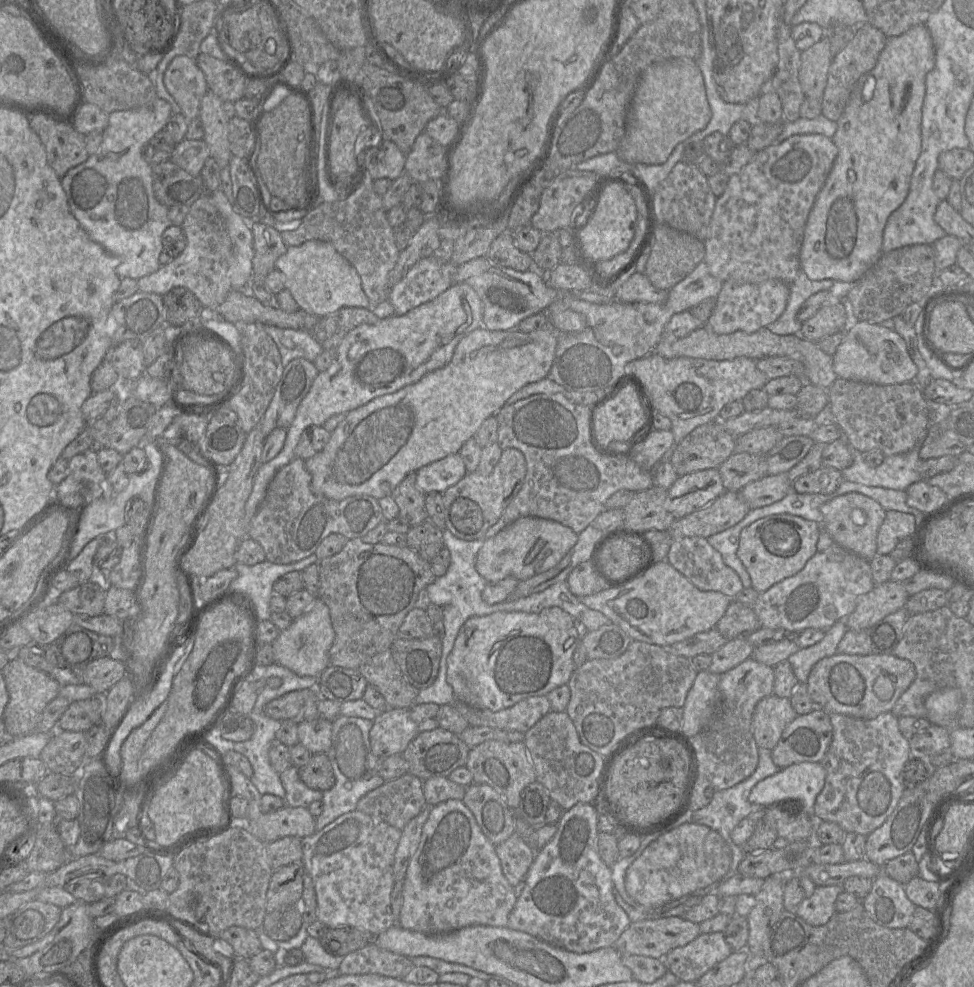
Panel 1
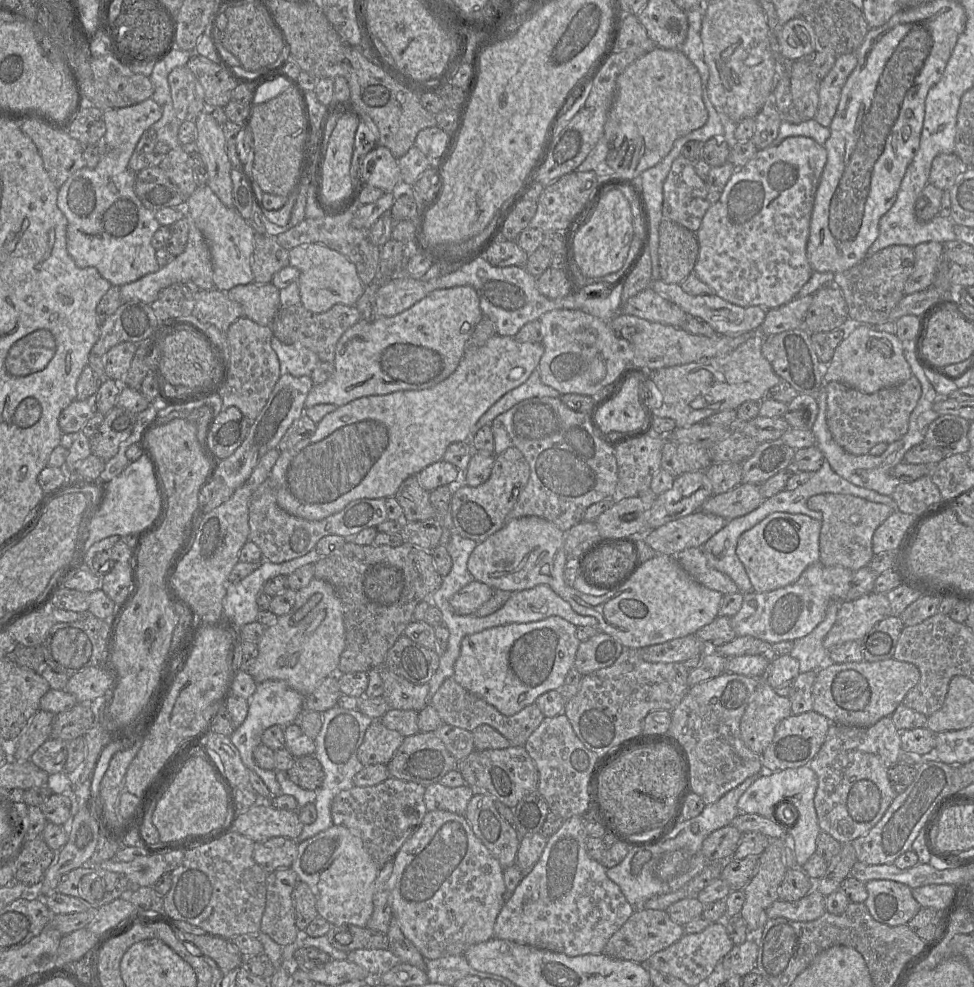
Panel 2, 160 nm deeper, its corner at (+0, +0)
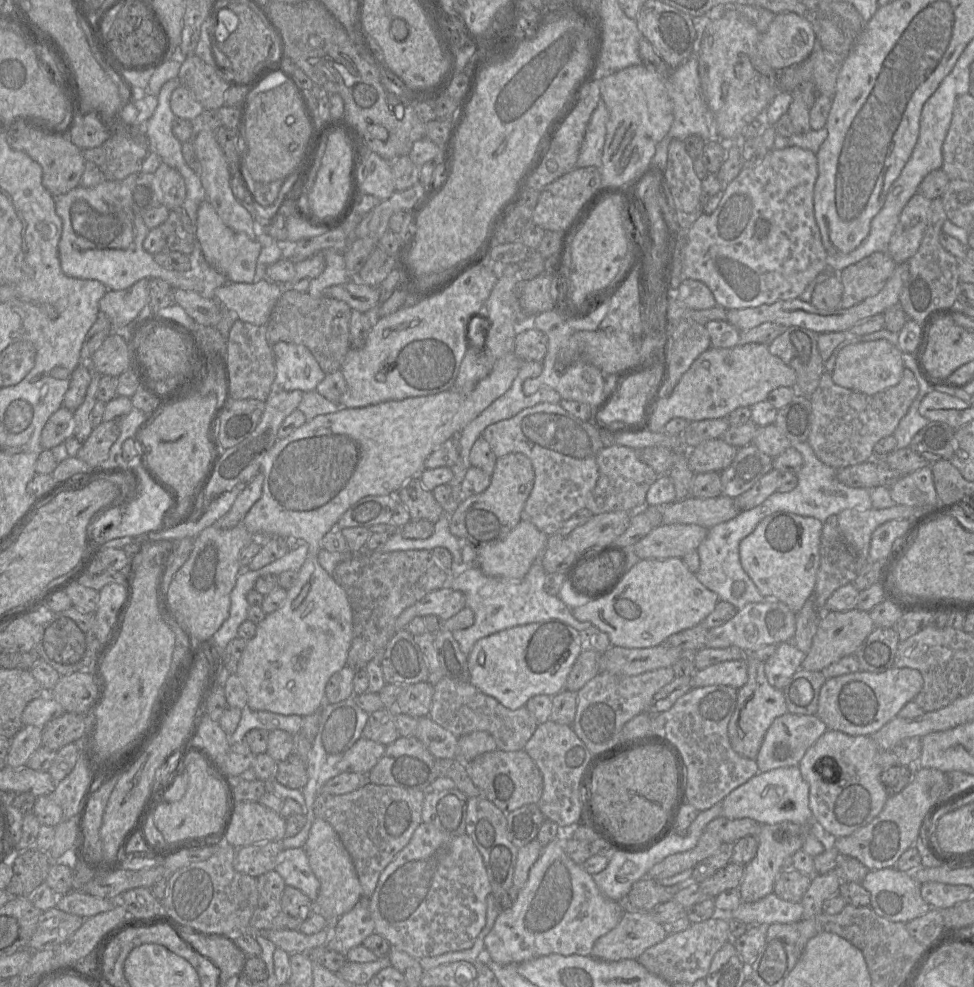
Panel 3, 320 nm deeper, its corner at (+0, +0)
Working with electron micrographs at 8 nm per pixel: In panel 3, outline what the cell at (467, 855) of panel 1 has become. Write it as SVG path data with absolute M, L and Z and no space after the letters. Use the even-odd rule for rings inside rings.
M421 822L414 831L409 843L384 868L378 879L375 891L370 897L370 913L375 923L375 933L383 936L392 948L402 950L412 957L420 960L424 957L434 957L453 951L470 949L486 924L487 896L491 894L491 885L484 865L483 857L473 843L472 839L463 834L449 836L432 824Z

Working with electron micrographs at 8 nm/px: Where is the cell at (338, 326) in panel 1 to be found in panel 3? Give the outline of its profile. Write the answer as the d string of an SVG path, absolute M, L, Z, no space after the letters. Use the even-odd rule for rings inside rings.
M284 289L266 324L271 346L287 342L307 347L325 374L341 369L350 349L352 309L343 301L328 297L312 297L308 292Z

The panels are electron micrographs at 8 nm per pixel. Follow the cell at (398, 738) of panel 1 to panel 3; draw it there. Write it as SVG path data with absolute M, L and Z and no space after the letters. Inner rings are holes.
M361 737L337 763L341 773L358 773L368 775L385 753L386 746Z

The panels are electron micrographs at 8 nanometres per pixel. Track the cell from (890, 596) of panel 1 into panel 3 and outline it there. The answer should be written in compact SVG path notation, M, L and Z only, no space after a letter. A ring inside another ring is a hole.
M852 609L848 611L820 612L820 620L809 652L801 668L808 671L822 671L847 655L854 655L875 628L869 612Z

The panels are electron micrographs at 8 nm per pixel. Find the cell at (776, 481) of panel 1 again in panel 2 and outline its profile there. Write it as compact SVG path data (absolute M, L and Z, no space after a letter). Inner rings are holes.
M741 483L725 493L712 495L699 510L721 516L729 521L752 512L763 501L760 484Z

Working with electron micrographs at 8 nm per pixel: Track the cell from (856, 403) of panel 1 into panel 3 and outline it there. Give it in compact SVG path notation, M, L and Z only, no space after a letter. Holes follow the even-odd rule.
M904 368L900 382L873 395L855 392L836 385L830 373L824 371L814 393L810 396L813 420L807 442L812 447L817 458L824 464L840 469L863 463L873 458L874 446L882 438L893 435L900 420L907 413L910 405L919 392L919 384L913 372Z

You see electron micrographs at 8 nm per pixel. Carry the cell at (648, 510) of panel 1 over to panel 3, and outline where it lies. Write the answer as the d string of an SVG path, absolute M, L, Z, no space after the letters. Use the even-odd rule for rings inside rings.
M628 511L593 515L567 536L570 548L574 552L579 552L593 545L616 541L629 527L631 516L632 513Z

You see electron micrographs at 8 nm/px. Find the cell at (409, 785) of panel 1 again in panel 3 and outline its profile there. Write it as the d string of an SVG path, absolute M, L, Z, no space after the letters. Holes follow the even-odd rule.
M369 781L352 792L342 795L320 794L315 799L313 809L316 818L323 819L334 828L353 860L362 887L362 896L370 899L376 889L381 872L409 843L414 831L421 824L425 794L425 791L419 789L376 785Z

